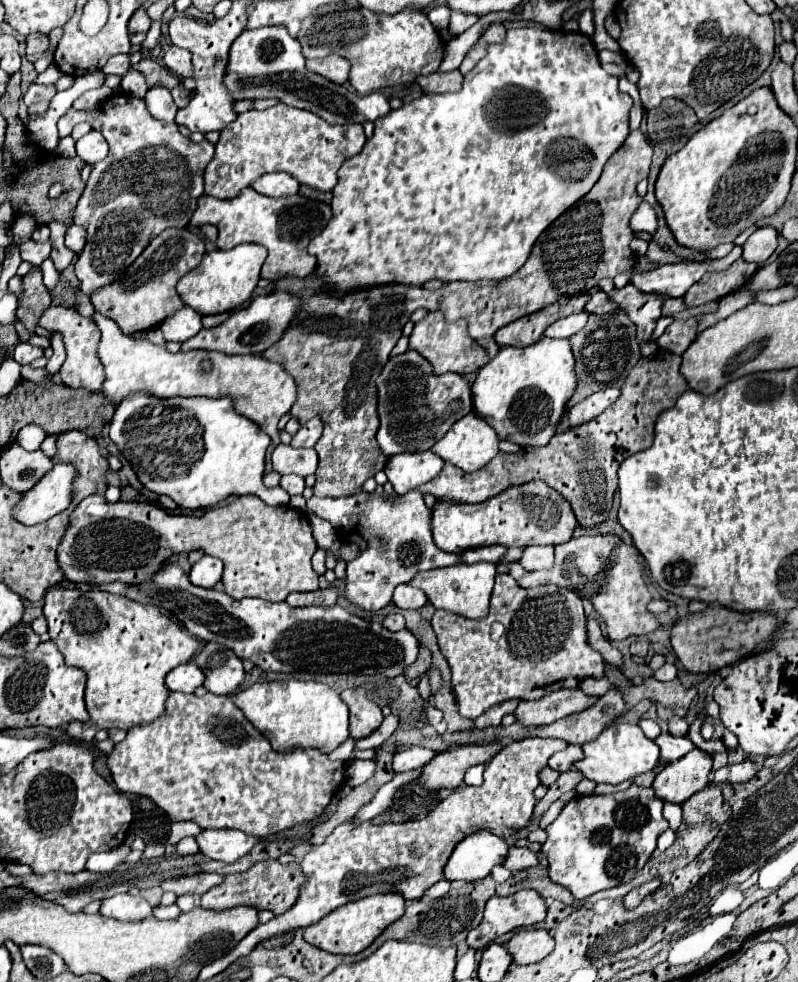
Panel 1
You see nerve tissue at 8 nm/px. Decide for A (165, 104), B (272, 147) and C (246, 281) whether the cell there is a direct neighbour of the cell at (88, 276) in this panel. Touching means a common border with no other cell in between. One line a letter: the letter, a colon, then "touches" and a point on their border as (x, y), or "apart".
A: touches (154, 115)
B: touches (205, 168)
C: apart

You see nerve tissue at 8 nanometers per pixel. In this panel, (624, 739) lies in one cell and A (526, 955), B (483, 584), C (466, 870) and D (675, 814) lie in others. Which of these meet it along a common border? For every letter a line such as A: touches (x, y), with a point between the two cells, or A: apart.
A: apart
B: apart
C: apart
D: apart

